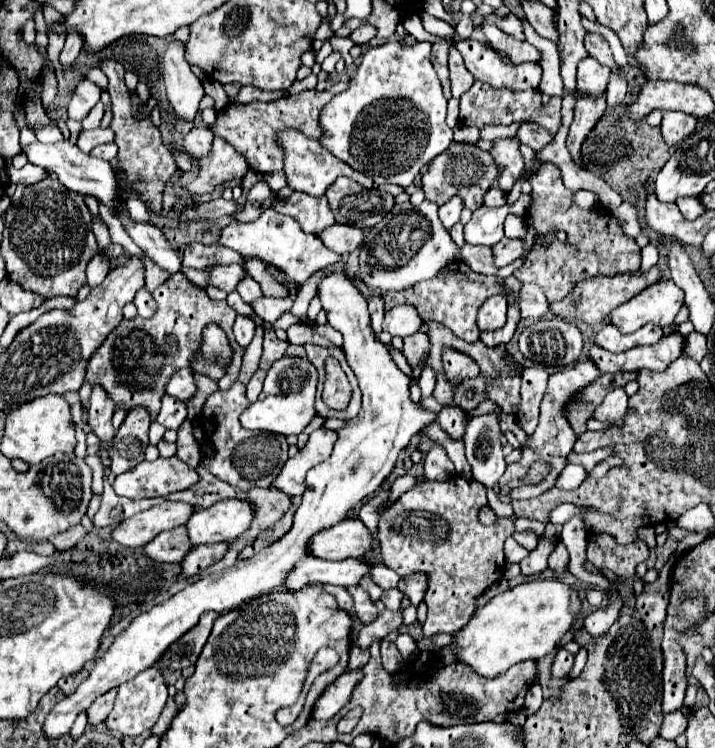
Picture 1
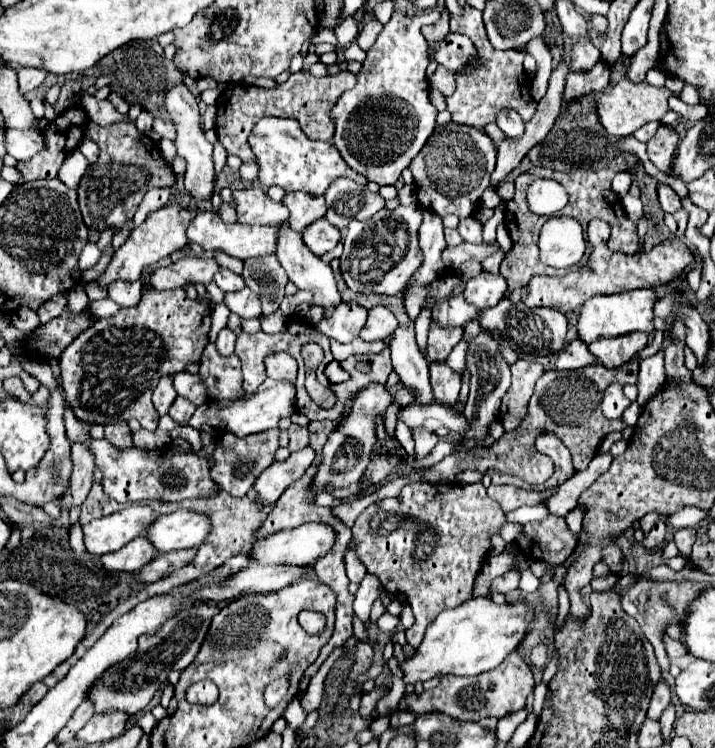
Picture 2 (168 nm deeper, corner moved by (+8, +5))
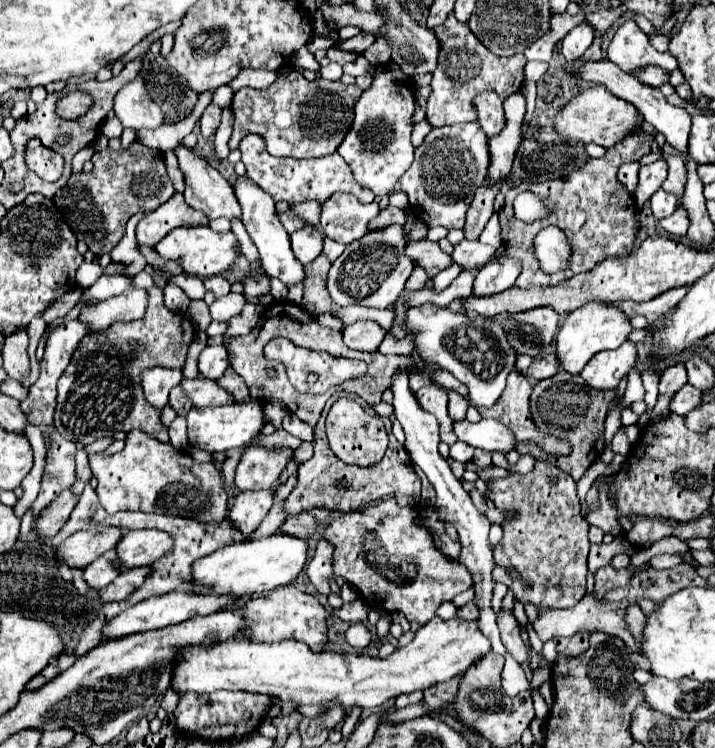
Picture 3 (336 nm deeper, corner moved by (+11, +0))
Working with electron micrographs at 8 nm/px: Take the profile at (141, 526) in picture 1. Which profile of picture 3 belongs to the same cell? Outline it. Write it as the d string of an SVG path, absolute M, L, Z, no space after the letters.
M112 525L78 531L62 541L62 545L56 549L56 559L62 557L70 567L86 567L106 551L116 549L122 535L124 529Z

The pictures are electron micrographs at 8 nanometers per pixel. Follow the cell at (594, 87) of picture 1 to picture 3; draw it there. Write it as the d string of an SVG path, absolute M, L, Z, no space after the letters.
M578 25L574 27L564 39L562 39L562 55L566 61L576 61L582 51L586 51L594 41L594 31L590 25Z

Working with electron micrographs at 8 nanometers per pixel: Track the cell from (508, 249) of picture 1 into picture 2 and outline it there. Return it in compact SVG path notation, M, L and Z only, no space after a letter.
M459 244L459 246L445 246L441 258L447 268L457 270L467 260L479 260L483 262L489 254L493 254L499 248L499 244Z

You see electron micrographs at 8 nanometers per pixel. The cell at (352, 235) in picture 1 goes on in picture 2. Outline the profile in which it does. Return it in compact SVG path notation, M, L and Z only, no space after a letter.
M317 220L311 226L307 226L303 230L303 242L307 248L313 250L313 254L323 256L325 252L329 252L331 248L337 246L337 242L341 240L339 230L335 230L335 226L331 226L327 220Z

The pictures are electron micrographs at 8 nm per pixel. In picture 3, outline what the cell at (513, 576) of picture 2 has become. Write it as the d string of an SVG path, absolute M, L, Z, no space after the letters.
M470 601L470 603L466 603L464 607L460 607L458 617L460 617L460 619L466 619L466 621L478 619L478 617L480 617L480 607L476 605L476 601Z

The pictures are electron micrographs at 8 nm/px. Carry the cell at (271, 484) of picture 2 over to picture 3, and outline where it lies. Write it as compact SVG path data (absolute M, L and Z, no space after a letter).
M274 489L264 491L240 491L230 507L230 519L244 531L244 535L252 533L260 521L266 517L274 503Z

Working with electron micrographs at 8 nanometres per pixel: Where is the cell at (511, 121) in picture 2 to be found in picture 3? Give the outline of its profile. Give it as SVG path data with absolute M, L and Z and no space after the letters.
M486 91L484 95L476 97L476 111L478 111L478 123L490 139L496 137L506 127L504 107L494 91Z

